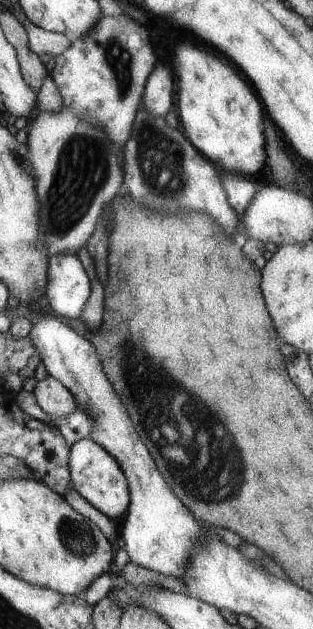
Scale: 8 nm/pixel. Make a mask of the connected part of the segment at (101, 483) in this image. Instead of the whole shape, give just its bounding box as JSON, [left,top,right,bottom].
[68,439,130,518]

